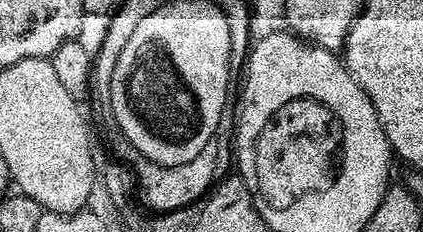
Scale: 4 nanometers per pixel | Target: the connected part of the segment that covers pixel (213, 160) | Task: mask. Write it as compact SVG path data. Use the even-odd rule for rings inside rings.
M90 74L87 92L87 100L89 99L90 105L93 106L93 119L105 130L112 154L131 172L132 178L135 180L136 194L141 194L142 201L150 207L148 210L153 213L179 210L204 200L216 188L219 180L228 172L225 170L231 167L235 159L235 120L239 115L238 96L230 93L225 98L223 113L219 113L219 125L215 129L211 141L207 141L207 145L203 145L199 154L191 157L191 161L187 161L183 165L161 167L155 161L143 157L143 153L139 153L139 149L135 149L135 145L131 145L131 141L127 141L127 137L123 137L123 133L115 121L115 113L111 109L109 75L97 74Z

